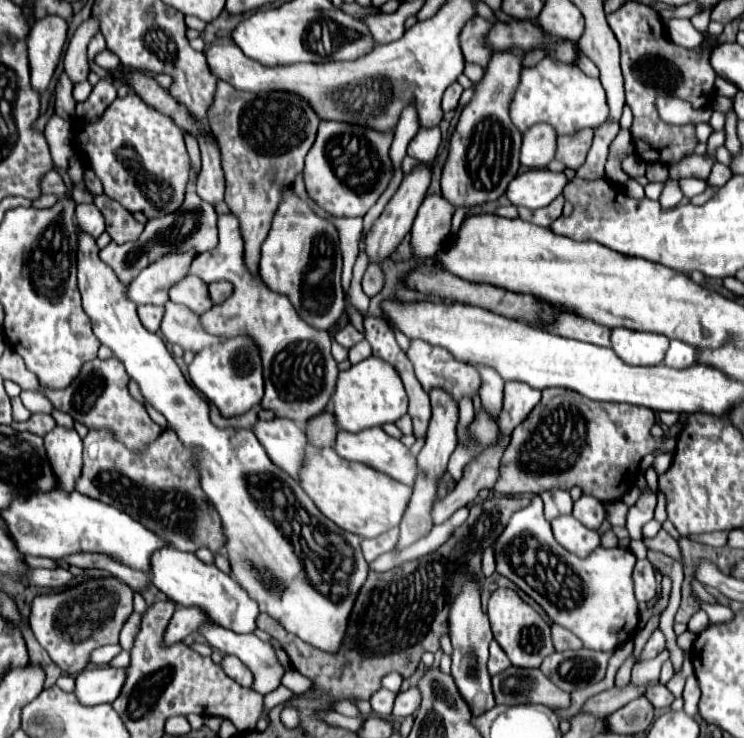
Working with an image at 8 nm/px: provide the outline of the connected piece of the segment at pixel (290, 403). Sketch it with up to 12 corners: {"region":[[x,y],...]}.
{"region":[[235,214],[191,274],[235,286],[201,314],[209,334],[249,336],[261,408],[305,424],[339,374],[329,334],[299,318],[243,262]]}

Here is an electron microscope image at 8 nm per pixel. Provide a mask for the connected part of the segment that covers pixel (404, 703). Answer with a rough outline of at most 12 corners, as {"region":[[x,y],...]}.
{"region":[[417,688],[397,694],[393,714],[409,716],[421,706]]}

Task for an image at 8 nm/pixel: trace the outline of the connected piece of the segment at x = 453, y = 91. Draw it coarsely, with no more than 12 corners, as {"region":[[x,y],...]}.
{"region":[[453,82],[443,94],[443,112],[455,110],[461,88],[459,82]]}

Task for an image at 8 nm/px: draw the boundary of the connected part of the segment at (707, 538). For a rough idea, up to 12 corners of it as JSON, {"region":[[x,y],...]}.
{"region":[[727,532],[689,536],[707,546],[725,546]]}

